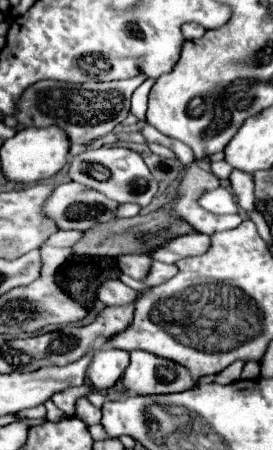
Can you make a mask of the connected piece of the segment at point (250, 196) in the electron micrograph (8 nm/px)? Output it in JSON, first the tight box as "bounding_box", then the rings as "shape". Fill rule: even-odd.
{"bounding_box":[230,170,256,212],"shape":[[[234,170],[230,174],[230,182],[232,182],[232,188],[234,188],[234,194],[238,198],[240,208],[246,212],[254,211],[254,200],[256,200],[254,198],[254,176],[240,172],[240,170]]]}

